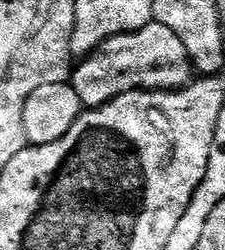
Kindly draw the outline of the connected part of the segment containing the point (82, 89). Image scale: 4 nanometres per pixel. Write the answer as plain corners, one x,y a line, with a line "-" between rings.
152,22
139,32
116,36
104,49
82,59
72,71
71,83
84,107
93,109
132,90
176,90
186,88
192,80
191,56
181,38
177,38
169,26

